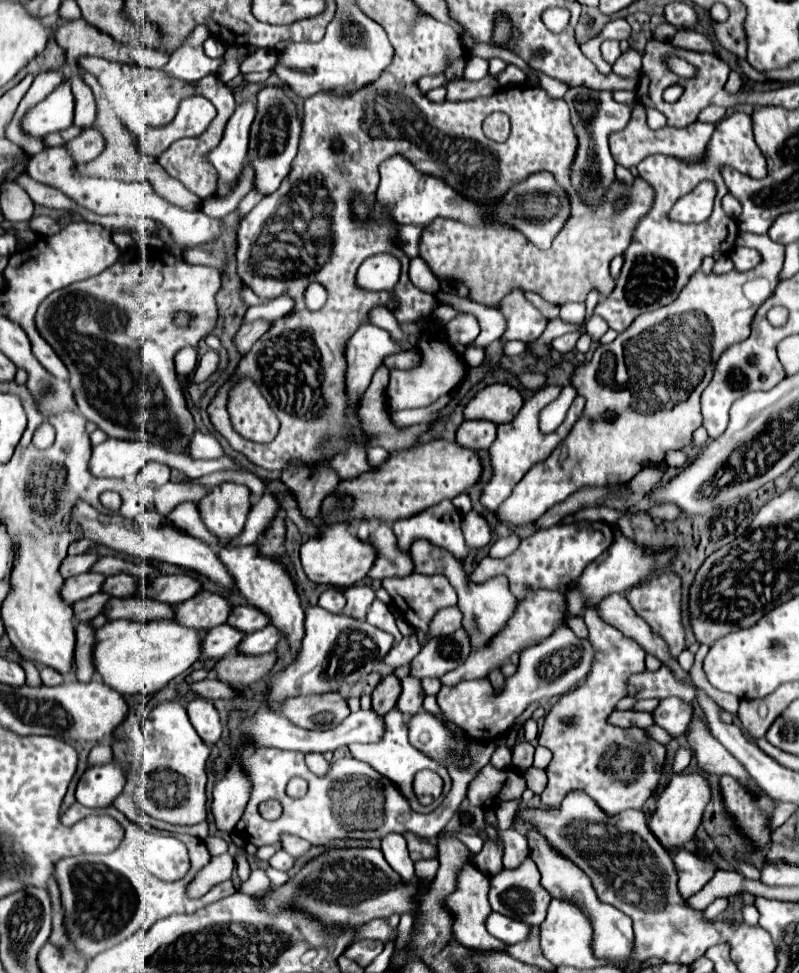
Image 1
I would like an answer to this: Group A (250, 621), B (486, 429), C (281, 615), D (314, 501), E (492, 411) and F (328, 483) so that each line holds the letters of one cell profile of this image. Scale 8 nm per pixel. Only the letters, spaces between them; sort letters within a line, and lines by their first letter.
A
B
C
D F
E

